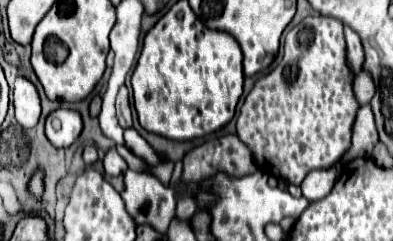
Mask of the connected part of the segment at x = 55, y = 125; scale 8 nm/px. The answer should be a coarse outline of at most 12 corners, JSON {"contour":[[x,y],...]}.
{"contour":[[54,110],[46,136],[56,148],[68,148],[82,132],[76,110]]}

